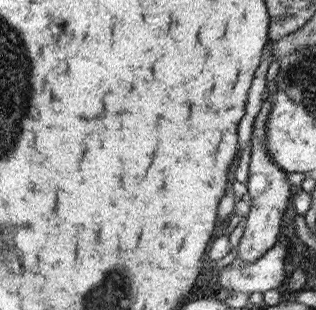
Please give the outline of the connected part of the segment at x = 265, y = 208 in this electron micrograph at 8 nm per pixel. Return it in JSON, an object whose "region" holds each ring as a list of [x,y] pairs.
{"region":[[[273,92],[269,99],[262,102],[261,110],[254,120],[254,134],[251,142],[252,154],[246,183],[248,193],[251,195],[250,211],[242,224],[242,229],[237,233],[241,240],[237,246],[235,259],[239,260],[241,264],[257,262],[269,248],[273,248],[278,242],[281,220],[283,220],[285,209],[289,204],[289,196],[291,196],[292,184],[287,178],[287,173],[283,172],[273,162],[273,158],[265,150],[265,133],[267,133],[265,126],[271,107],[273,107]]]}

